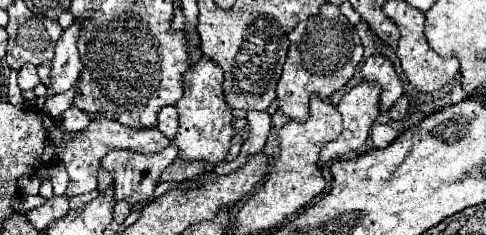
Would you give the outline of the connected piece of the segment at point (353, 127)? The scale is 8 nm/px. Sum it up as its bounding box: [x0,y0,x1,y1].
[319,82,381,164]

